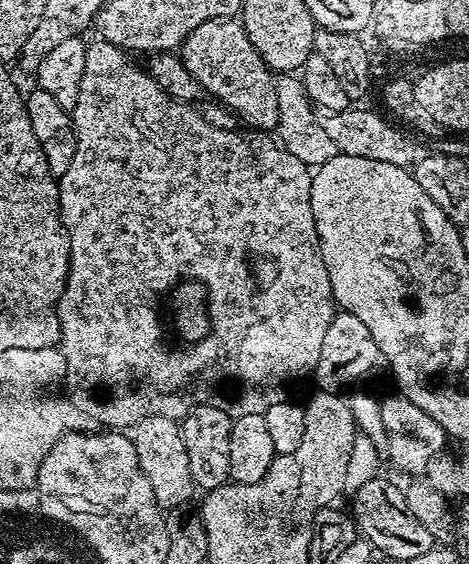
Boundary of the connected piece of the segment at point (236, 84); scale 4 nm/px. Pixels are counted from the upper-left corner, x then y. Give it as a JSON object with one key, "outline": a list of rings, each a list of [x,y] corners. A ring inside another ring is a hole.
{"outline":[[[238,18],[207,19],[205,25],[197,25],[197,29],[190,31],[183,41],[181,58],[185,69],[200,83],[202,90],[211,94],[215,98],[212,100],[222,104],[232,116],[240,115],[242,121],[255,131],[271,131],[278,126],[276,76],[261,53],[257,53],[253,41],[249,41]]]}

